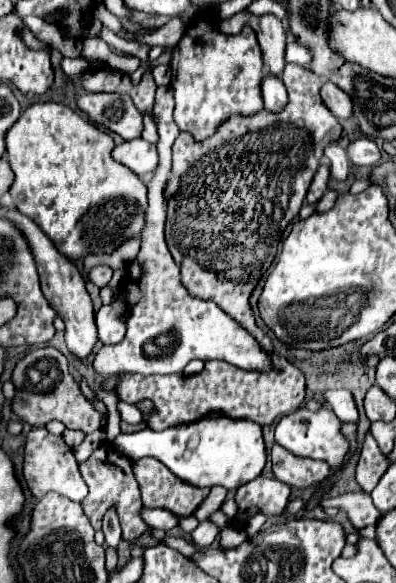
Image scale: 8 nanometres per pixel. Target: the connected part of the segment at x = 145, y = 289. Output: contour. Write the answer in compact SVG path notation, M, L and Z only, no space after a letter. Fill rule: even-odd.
M158 86L156 90L156 104L154 104L154 116L158 118L156 126L158 126L158 134L160 134L160 142L158 142L158 168L154 172L154 176L148 180L146 188L148 188L148 208L146 208L146 228L142 230L142 248L138 252L138 256L126 266L126 274L122 280L122 294L126 304L130 306L130 314L128 314L128 332L124 336L122 342L114 344L114 346L102 346L94 358L94 370L100 374L100 380L116 376L118 372L138 372L138 374L174 374L174 372L182 372L184 366L198 358L198 360L224 360L236 368L242 370L270 370L270 356L258 346L258 342L236 322L230 320L228 314L224 314L214 302L210 300L198 300L196 296L190 296L190 292L186 292L186 286L180 280L180 268L174 262L166 242L164 242L164 220L166 220L166 210L164 210L164 184L168 180L170 174L170 164L172 164L172 144L178 138L180 130L174 124L172 118L172 110L174 110L174 96L172 96L172 88L170 86Z

